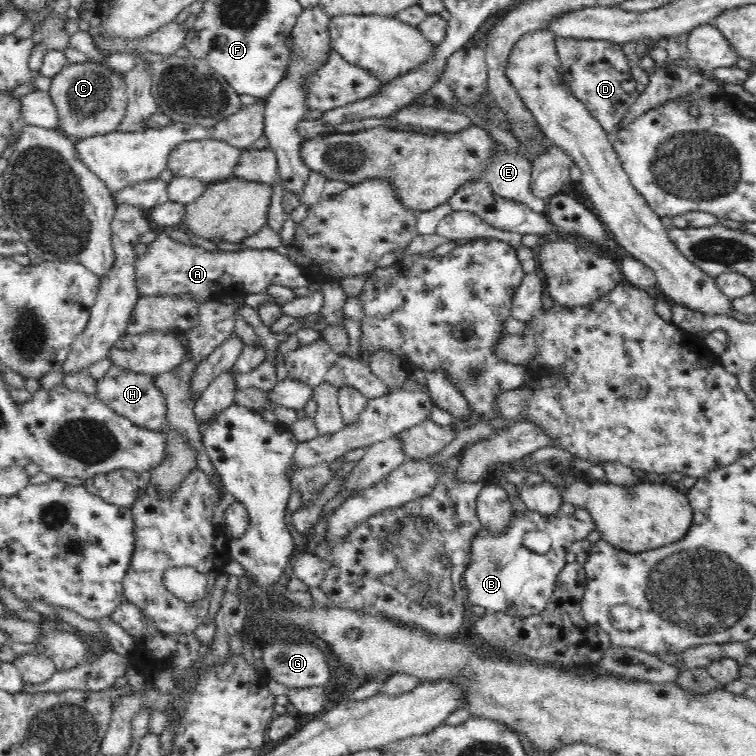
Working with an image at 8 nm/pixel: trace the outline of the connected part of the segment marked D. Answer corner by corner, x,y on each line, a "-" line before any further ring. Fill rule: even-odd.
557,36
555,47
565,73
565,83
613,140
623,129
622,123
631,112
634,102
640,98
630,70
630,60
624,54
622,45
609,40

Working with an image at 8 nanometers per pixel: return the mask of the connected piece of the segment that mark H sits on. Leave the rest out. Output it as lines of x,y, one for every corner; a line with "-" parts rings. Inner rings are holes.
110,367
96,382
96,395
106,406
128,417
134,424
151,430
162,429
167,422
167,404
164,391
156,384
156,377

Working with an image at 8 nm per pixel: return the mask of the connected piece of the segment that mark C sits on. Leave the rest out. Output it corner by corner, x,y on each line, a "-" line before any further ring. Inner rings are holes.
87,61
64,65
52,77
48,93
58,115
56,130
74,140
108,135
116,131
128,106
127,87
122,75
104,62

